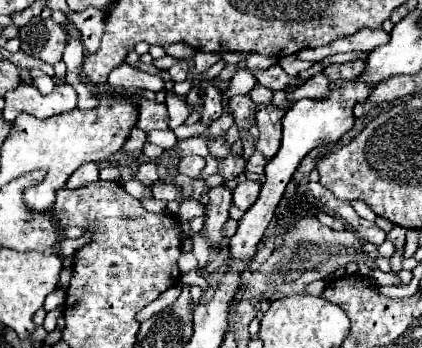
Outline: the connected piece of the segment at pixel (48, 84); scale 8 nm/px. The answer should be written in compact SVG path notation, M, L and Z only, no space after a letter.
M30 70L32 72L32 82L34 82L34 86L38 88L38 92L42 92L42 94L50 94L52 90L54 90L54 80L52 80L52 76L48 76L48 74L44 74L42 70Z

